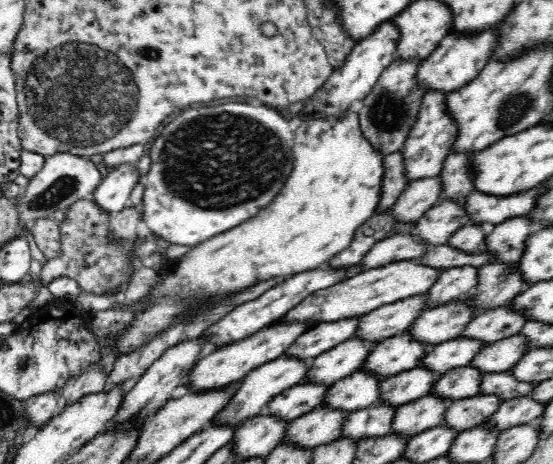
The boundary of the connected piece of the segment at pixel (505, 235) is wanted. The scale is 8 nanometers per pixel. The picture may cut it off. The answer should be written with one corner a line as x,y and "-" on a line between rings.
530,217
509,218
500,224
490,228
487,237
488,251
494,253
494,261
506,261
518,264
524,256
526,242
530,239
530,228
534,228
534,222

